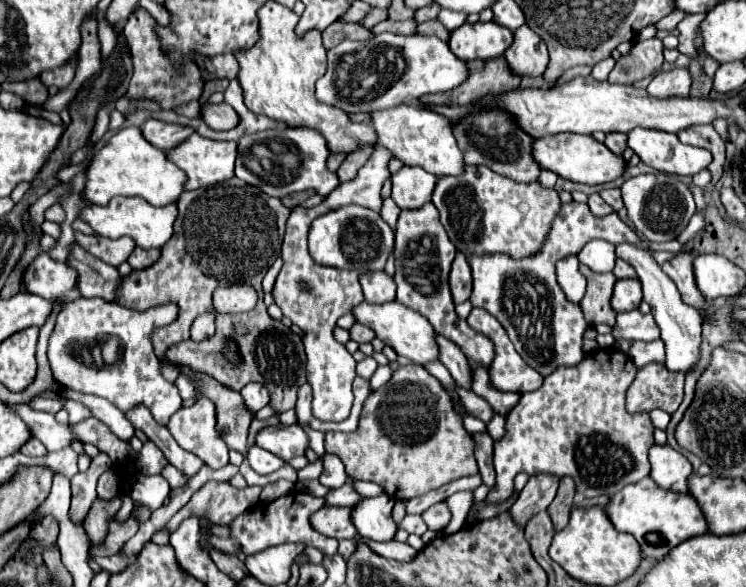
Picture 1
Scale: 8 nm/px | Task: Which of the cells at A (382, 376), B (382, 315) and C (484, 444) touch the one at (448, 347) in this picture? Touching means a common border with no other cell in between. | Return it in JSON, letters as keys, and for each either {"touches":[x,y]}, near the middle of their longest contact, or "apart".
{"A":"apart","B":{"touches":[438,347]},"C":"apart"}

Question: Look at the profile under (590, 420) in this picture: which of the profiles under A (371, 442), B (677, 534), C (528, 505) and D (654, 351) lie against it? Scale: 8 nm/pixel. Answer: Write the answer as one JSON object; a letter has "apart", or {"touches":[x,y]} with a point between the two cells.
{"A":"apart","B":{"touches":[628,485]},"C":{"touches":[545,472]},"D":{"touches":[632,360]}}

